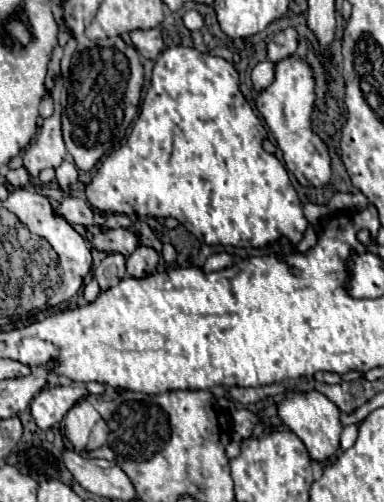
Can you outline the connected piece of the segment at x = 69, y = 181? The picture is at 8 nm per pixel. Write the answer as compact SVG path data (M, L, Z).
M62 162L58 168L56 168L56 184L68 192L70 186L78 182L78 168L72 164L72 162Z

